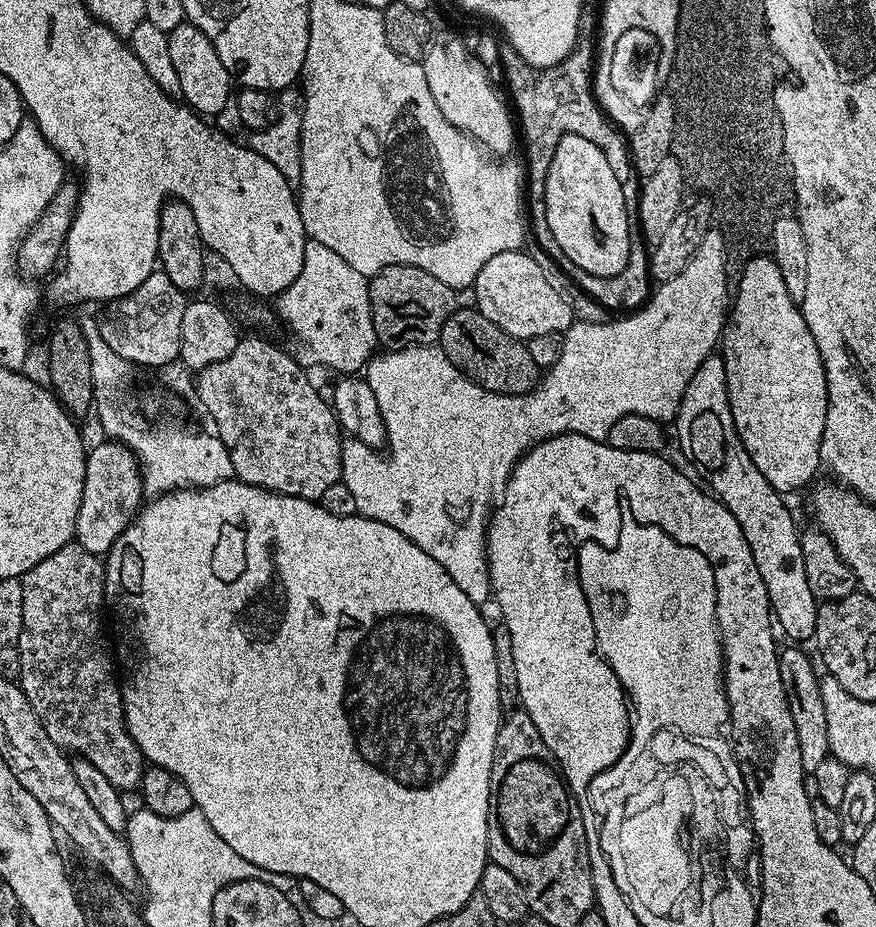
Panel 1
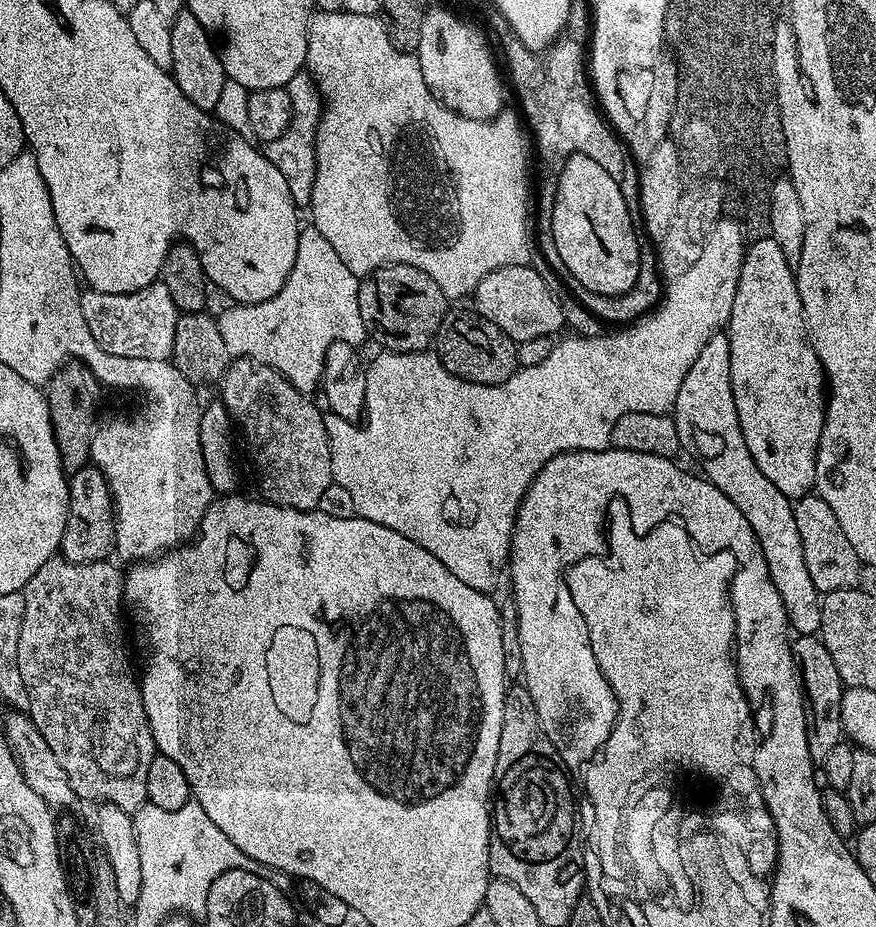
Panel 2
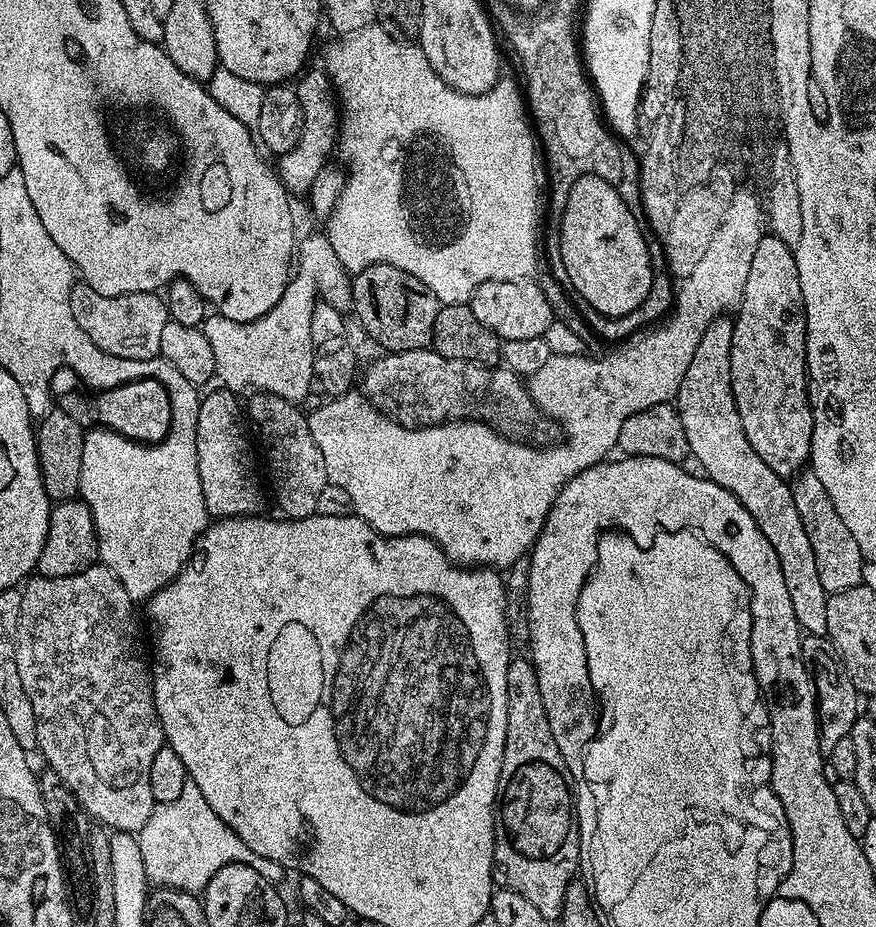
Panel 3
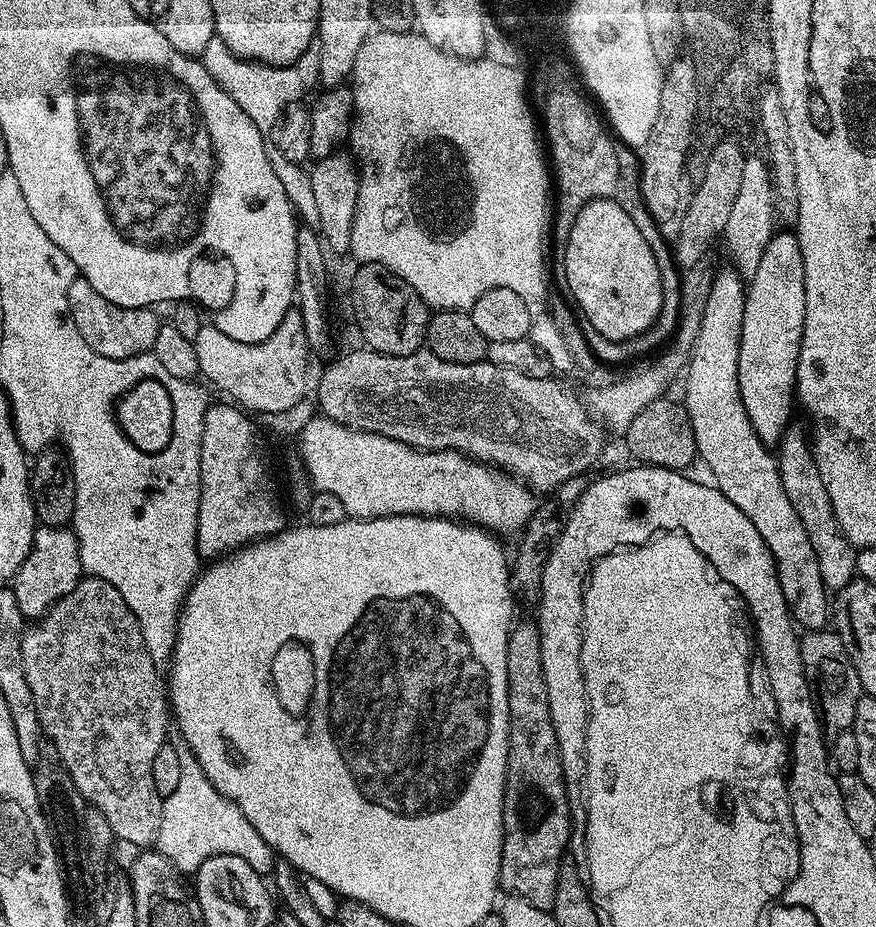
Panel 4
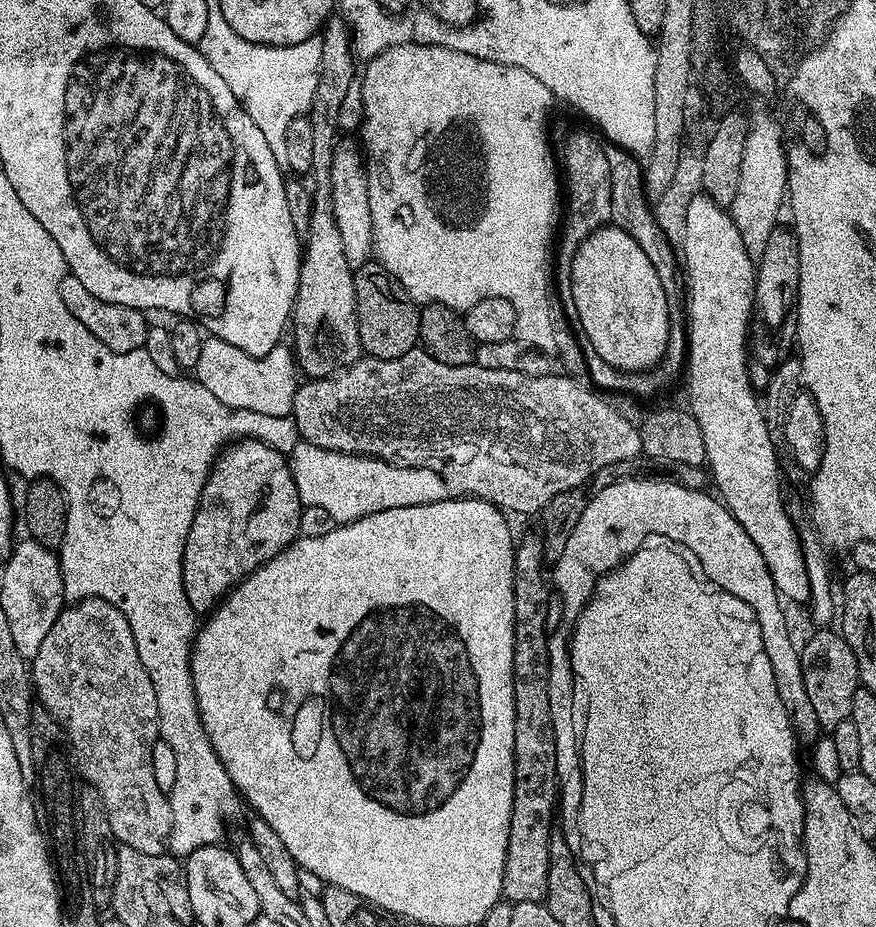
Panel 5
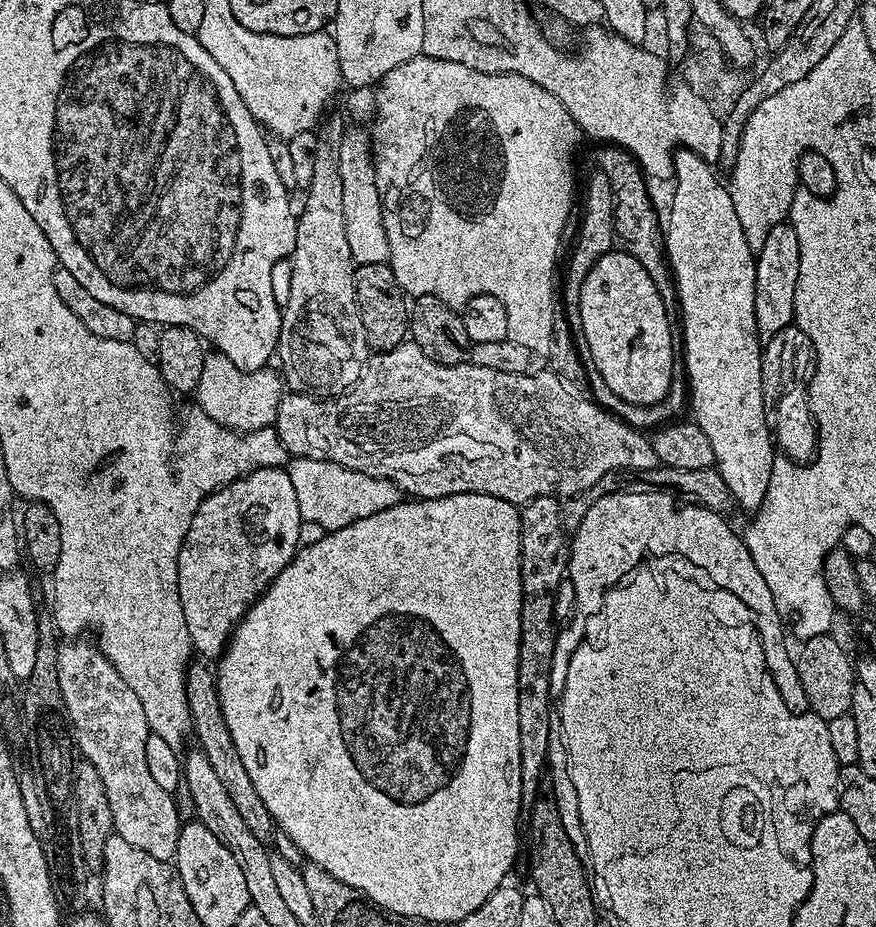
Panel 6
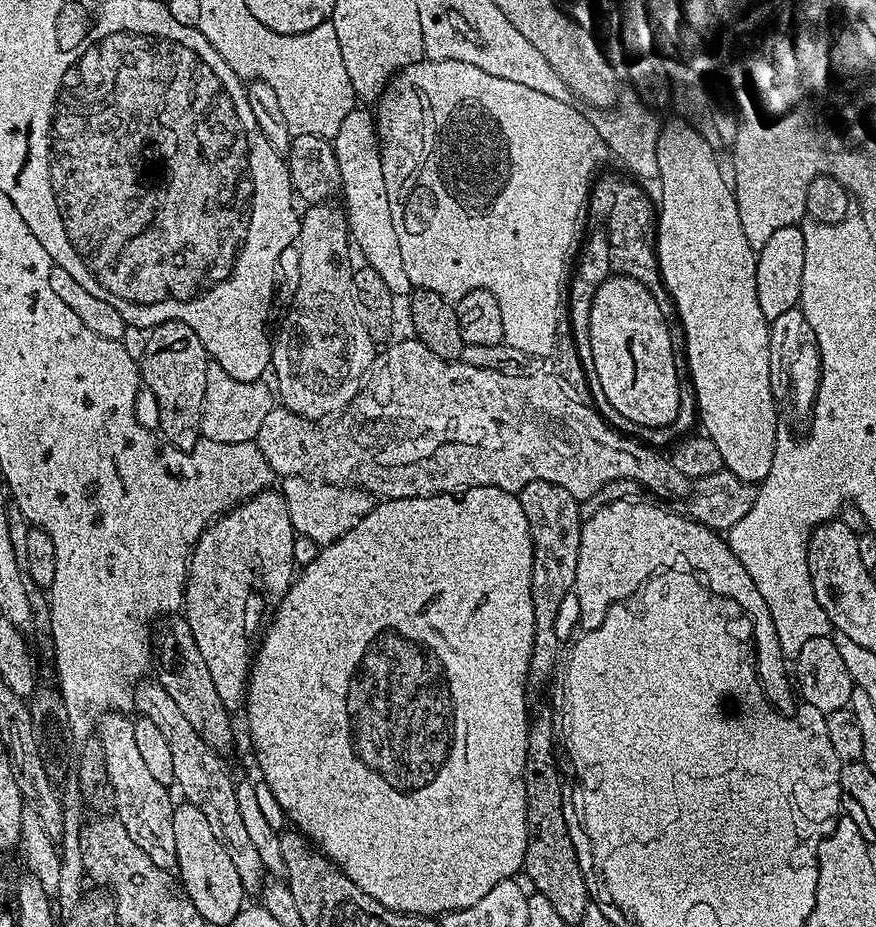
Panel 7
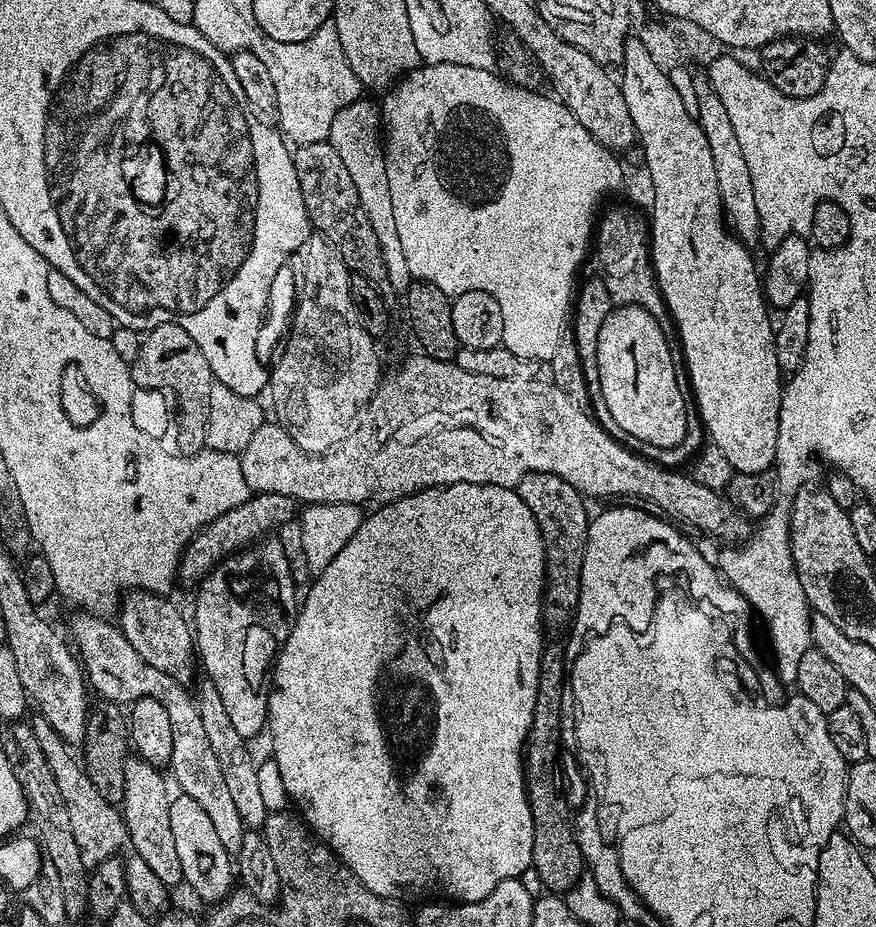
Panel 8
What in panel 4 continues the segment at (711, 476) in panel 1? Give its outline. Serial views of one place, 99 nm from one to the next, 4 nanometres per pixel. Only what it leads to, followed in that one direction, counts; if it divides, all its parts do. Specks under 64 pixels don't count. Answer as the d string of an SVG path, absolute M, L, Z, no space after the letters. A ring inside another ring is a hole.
M735 270L711 277L711 287L698 316L698 338L686 365L688 381L684 384L682 403L694 426L699 459L712 471L714 487L726 494L726 498L754 522L754 530L762 534L776 563L776 577L782 586L788 613L801 629L820 630L830 620L830 590L822 582L822 570L818 570L818 558L814 546L810 546L806 526L802 526L802 518L798 518L794 506L790 506L790 498L786 498L786 490L782 490L775 455L769 445L754 434L738 390L738 346L745 291L745 281Z

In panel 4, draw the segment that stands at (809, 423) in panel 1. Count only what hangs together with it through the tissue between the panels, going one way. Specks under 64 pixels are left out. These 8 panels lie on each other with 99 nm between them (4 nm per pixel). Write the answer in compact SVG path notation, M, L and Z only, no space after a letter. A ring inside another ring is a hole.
M773 231L766 242L766 250L762 250L754 280L747 282L744 293L742 334L738 346L738 390L742 406L746 406L746 418L750 418L750 426L754 426L754 434L758 434L762 443L769 446L779 445L784 437L784 432L790 426L791 420L788 419L792 416L792 400L794 404L796 367L806 318L806 274L800 272L801 249L795 231Z

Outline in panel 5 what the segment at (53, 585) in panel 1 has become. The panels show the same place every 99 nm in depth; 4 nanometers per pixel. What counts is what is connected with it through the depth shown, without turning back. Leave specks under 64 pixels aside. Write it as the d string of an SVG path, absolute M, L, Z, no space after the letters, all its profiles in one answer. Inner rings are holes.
M86 598L69 603L58 614L54 626L50 626L50 634L42 641L42 647L38 654L30 661L30 683L34 689L35 699L64 727L63 735L70 745L71 755L74 757L74 767L82 777L83 783L98 793L100 801L104 804L104 812L110 822L110 830L113 837L123 847L142 850L142 854L165 855L168 852L168 839L170 838L170 826L172 825L172 811L168 794L158 790L158 781L154 778L154 766L152 765L152 751L156 741L160 739L160 709L158 700L154 698L154 682L150 682L150 676L146 674L146 666L142 666L142 660L138 658L138 648L134 642L134 636L130 630L130 624L120 610L110 602L102 598Z

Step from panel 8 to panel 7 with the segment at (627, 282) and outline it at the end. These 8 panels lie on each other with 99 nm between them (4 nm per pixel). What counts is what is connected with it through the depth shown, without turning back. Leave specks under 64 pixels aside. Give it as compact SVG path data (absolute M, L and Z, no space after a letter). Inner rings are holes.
M608 176L593 183L590 189L590 200L600 212L608 212L603 227L608 234L608 259L611 267L619 275L629 276L646 288L664 311L664 316L677 316L676 303L672 295L664 287L660 279L660 269L656 263L656 217L658 212L653 207L653 201L645 196L637 181L632 178L623 180L620 176Z

